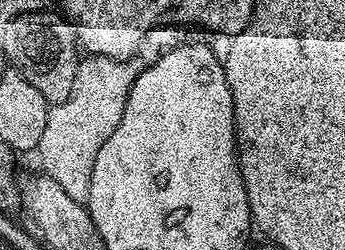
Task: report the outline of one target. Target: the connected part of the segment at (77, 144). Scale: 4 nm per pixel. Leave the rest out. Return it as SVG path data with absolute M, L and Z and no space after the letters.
M99 54L83 57L78 63L68 99L50 107L36 157L40 160L41 171L54 179L72 200L85 203L96 155L123 119L131 84L146 65L141 58L137 54L124 62Z

